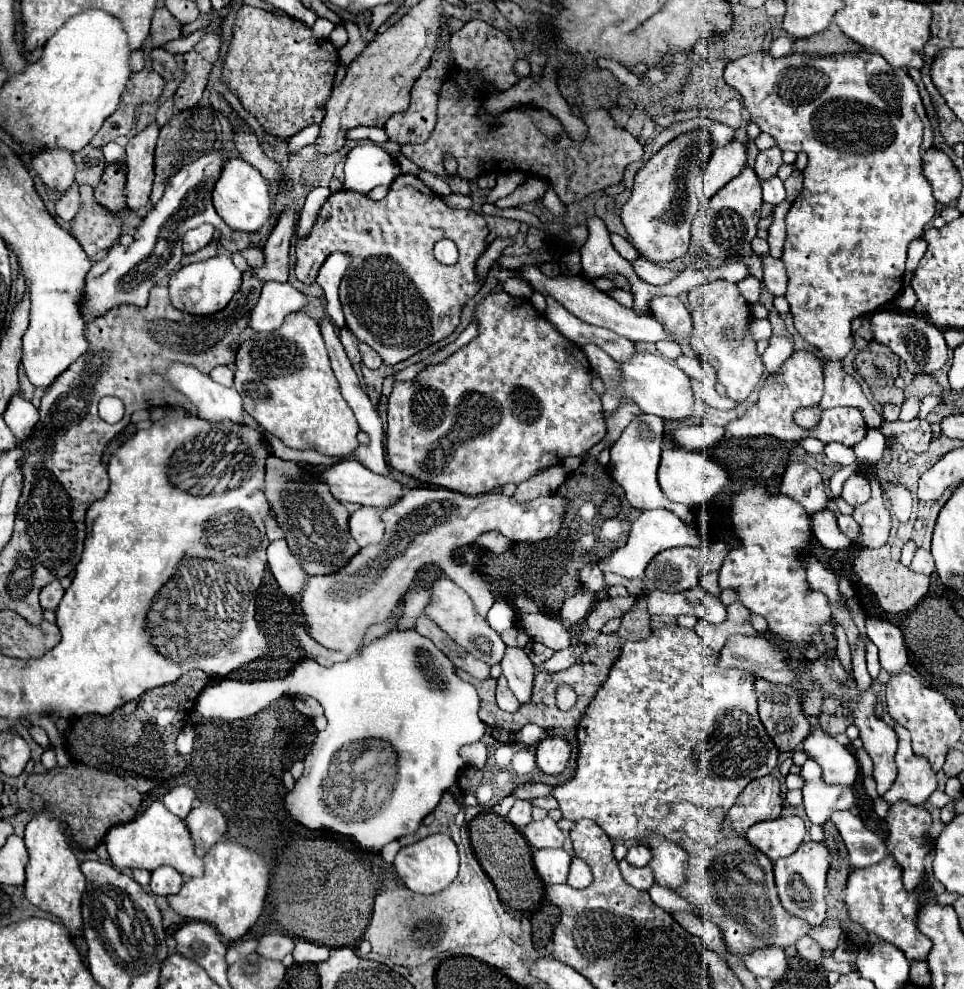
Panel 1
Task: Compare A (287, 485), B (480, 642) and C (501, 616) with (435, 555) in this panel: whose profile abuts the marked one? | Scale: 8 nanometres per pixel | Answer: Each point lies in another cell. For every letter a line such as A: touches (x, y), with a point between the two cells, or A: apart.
A: touches (335, 571)
B: touches (466, 593)
C: touches (490, 607)

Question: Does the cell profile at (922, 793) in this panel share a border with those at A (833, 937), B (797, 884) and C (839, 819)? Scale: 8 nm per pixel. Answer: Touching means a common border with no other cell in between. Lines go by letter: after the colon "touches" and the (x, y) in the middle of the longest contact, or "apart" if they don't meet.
A: apart
B: apart
C: apart

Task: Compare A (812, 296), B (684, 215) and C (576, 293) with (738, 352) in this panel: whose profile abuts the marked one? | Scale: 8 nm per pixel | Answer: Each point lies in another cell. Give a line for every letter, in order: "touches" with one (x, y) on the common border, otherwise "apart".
A: apart
B: apart
C: touches (694, 349)

